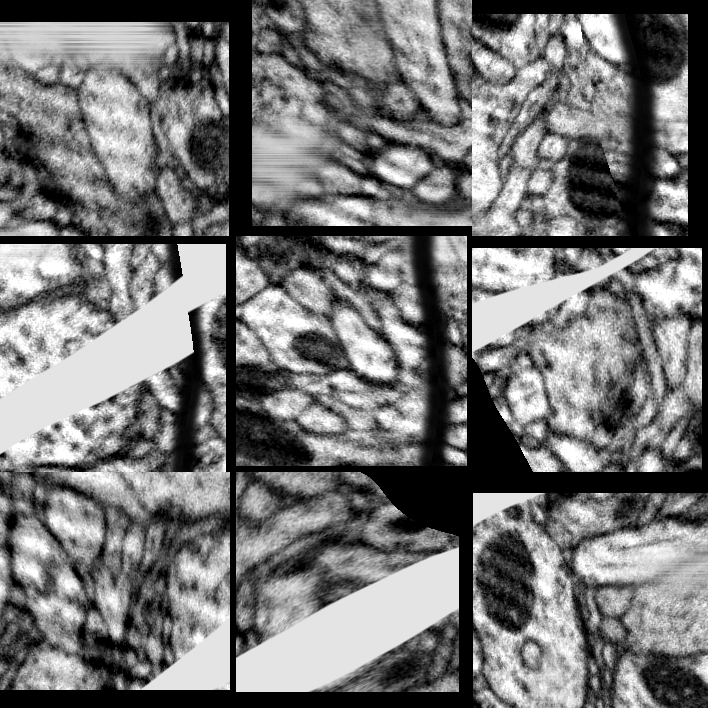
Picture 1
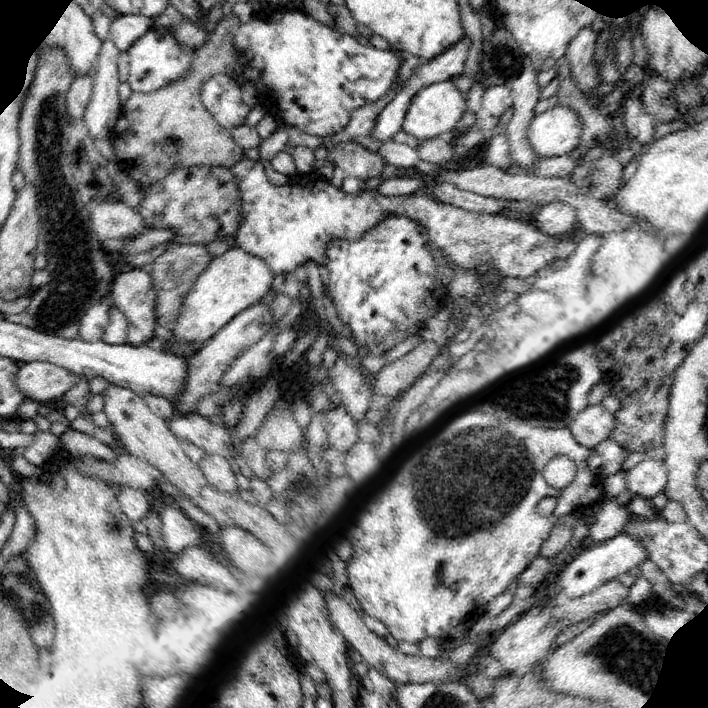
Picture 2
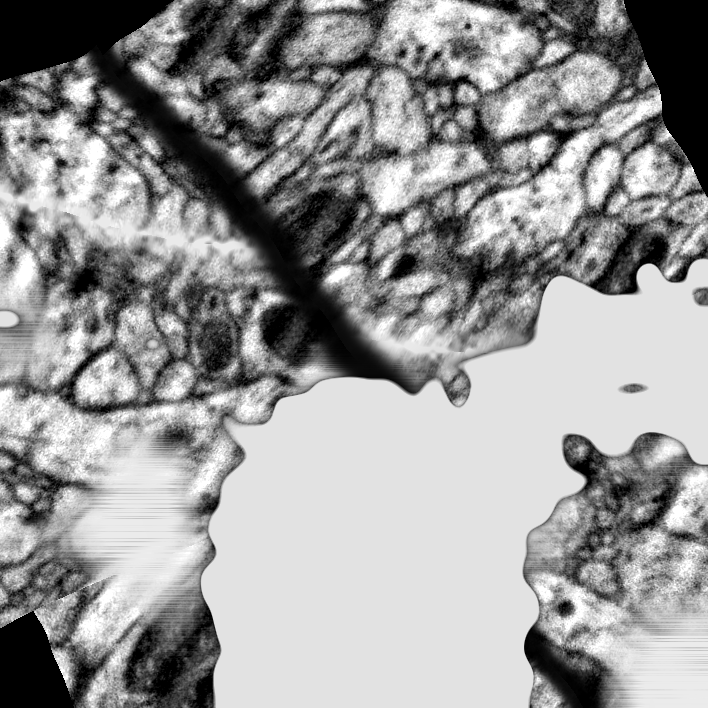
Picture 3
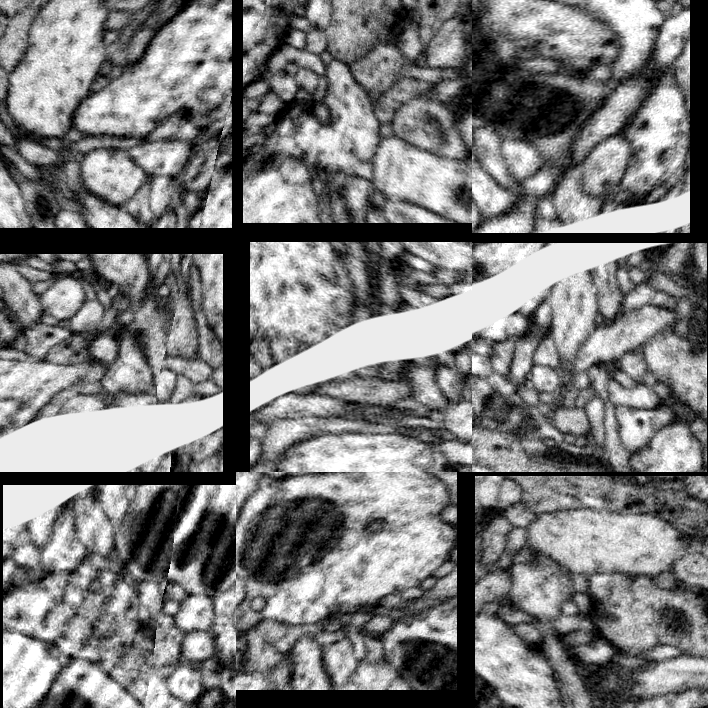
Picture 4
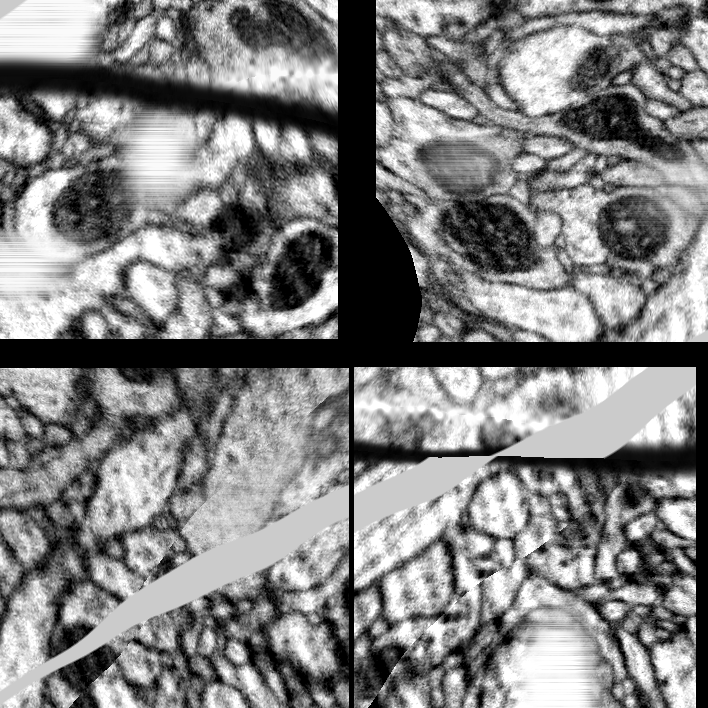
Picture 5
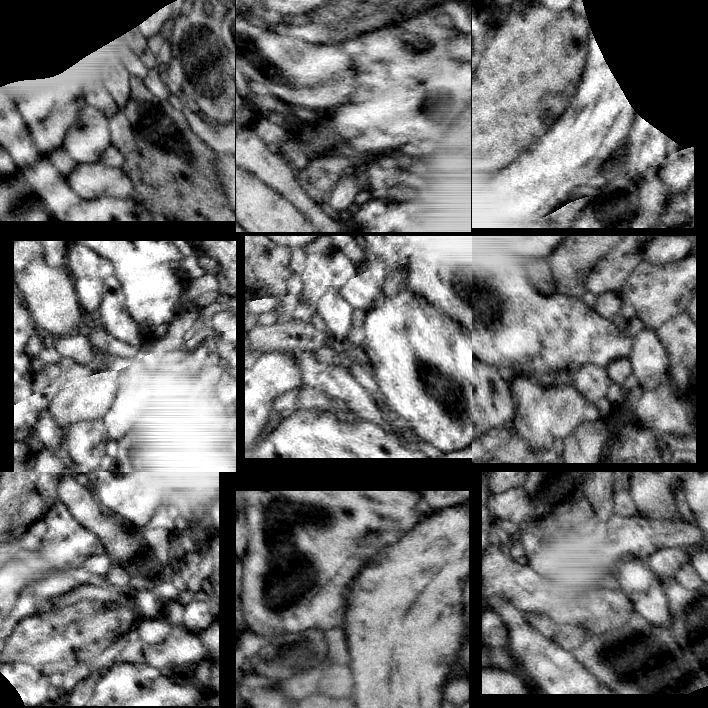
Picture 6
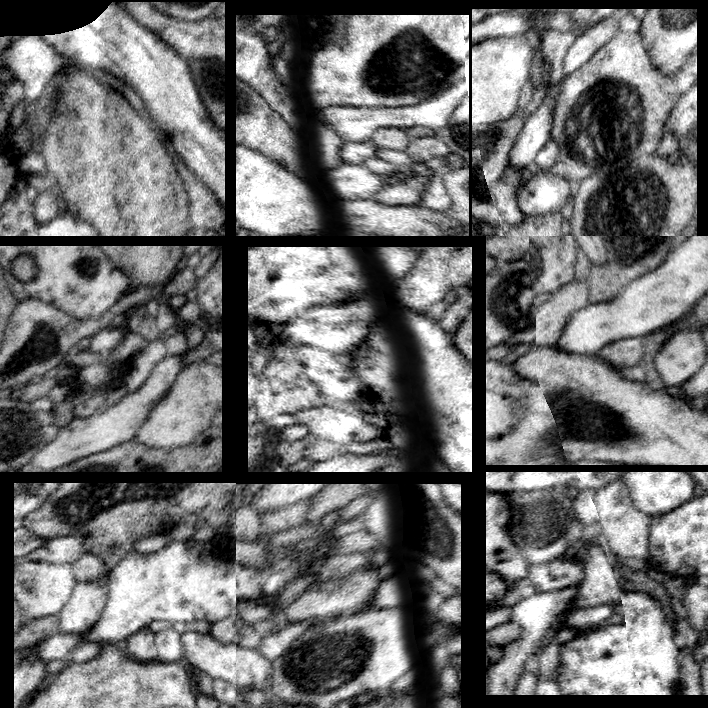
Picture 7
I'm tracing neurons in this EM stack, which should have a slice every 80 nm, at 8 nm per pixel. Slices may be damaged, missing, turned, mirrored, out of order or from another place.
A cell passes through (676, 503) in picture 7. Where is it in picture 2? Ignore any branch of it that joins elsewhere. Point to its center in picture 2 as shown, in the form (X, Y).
(437, 109)

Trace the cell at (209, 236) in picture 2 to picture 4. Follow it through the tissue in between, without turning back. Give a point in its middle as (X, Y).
(383, 63)

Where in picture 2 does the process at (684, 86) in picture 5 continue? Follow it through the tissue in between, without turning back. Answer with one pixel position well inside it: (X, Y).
(594, 423)

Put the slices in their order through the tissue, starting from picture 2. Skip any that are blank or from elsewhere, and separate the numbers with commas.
2, 4, 1, 6, 3, 7, 5

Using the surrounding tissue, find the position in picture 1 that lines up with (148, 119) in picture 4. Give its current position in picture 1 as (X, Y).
(78, 600)

